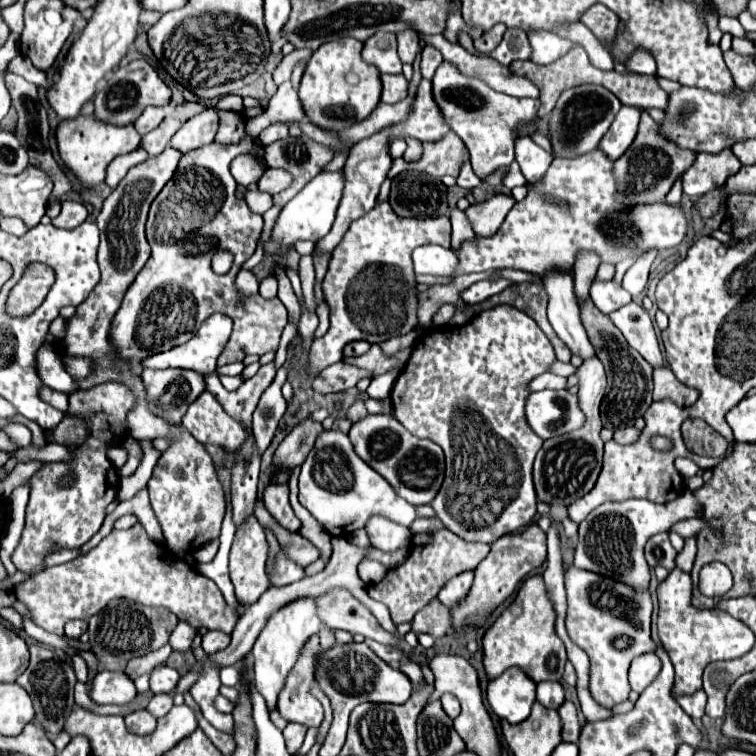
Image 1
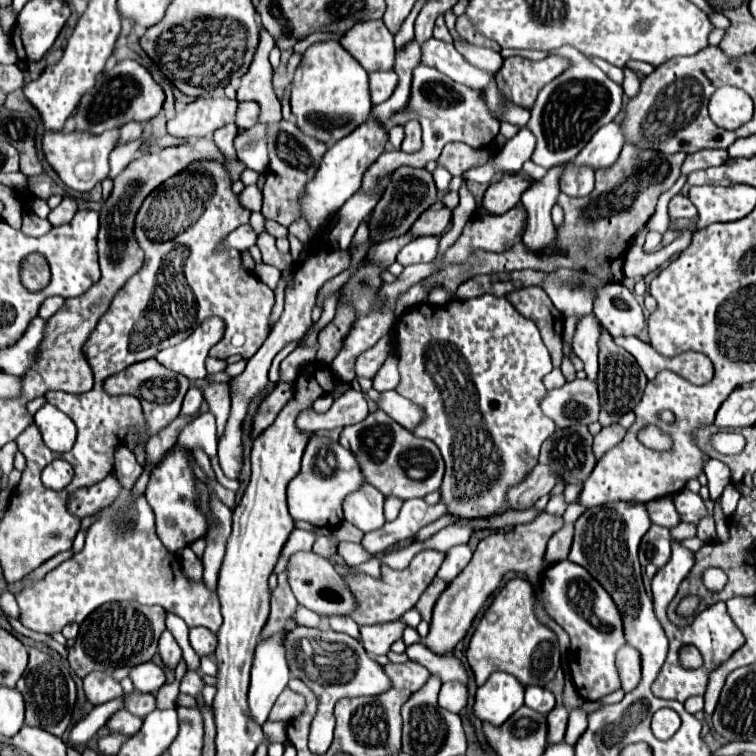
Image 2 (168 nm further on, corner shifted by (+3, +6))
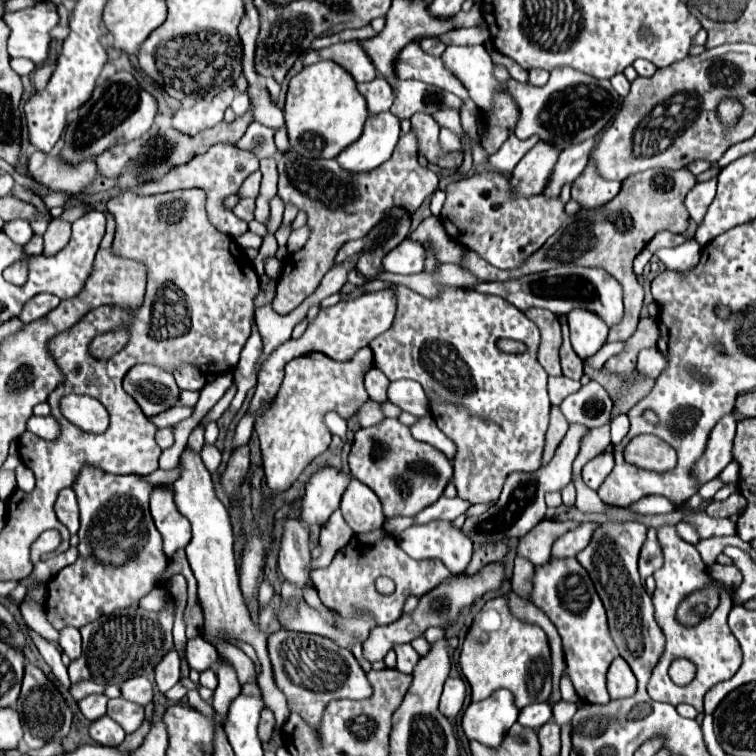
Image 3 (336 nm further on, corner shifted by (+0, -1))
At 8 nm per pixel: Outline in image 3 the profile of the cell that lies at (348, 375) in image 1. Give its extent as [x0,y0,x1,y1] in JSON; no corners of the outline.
[368,368,388,402]

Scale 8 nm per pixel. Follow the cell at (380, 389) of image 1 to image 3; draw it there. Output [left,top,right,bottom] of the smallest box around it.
[388,380,430,416]

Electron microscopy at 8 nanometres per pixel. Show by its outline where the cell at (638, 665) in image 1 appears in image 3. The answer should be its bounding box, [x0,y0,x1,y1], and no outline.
[608,656,636,700]

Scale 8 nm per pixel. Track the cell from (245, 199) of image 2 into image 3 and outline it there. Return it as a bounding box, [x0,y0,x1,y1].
[234,198,254,222]

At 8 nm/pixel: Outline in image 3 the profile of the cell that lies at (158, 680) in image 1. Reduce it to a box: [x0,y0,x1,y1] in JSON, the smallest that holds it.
[120,676,154,706]

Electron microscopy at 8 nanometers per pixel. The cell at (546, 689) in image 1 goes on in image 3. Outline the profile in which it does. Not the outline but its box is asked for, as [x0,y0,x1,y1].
[518,702,552,728]

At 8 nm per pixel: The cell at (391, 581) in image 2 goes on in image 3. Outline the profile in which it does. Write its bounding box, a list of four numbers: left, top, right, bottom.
[312,530,452,626]

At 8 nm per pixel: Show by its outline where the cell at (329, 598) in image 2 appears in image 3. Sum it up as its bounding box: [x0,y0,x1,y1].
[280,514,314,590]

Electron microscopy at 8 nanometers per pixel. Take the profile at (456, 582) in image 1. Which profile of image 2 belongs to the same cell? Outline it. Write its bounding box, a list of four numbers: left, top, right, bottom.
[437,545,471,581]

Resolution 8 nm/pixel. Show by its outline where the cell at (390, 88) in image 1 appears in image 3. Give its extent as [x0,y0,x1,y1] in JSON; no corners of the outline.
[358,78,394,114]

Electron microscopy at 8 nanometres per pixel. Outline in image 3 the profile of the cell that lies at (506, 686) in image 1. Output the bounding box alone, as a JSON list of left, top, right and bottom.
[462,690,518,748]

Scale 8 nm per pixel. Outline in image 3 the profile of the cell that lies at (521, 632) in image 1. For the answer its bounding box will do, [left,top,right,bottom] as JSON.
[460,596,552,708]

